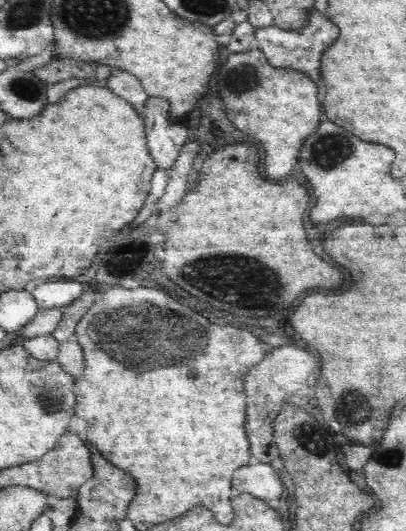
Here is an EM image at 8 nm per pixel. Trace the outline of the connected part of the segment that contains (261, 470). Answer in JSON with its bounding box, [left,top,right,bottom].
[233,463,283,508]

